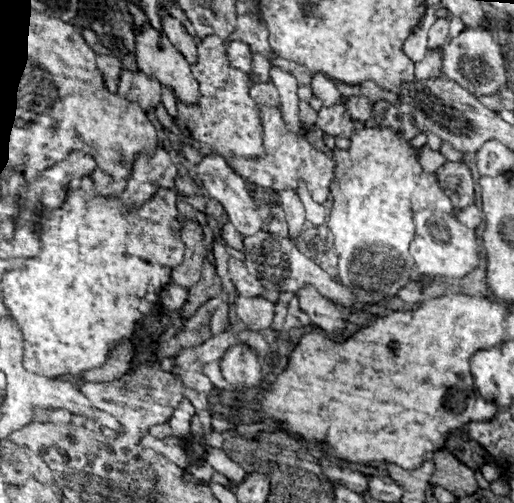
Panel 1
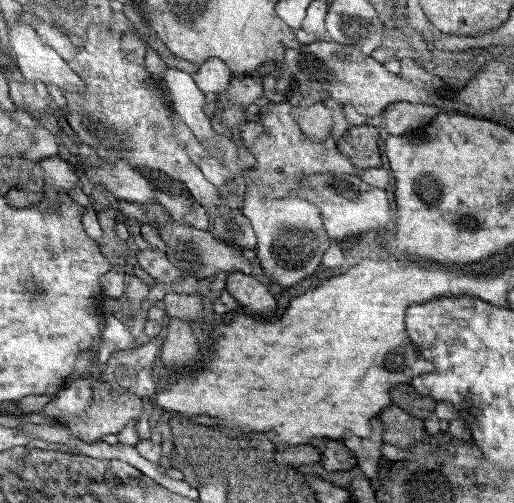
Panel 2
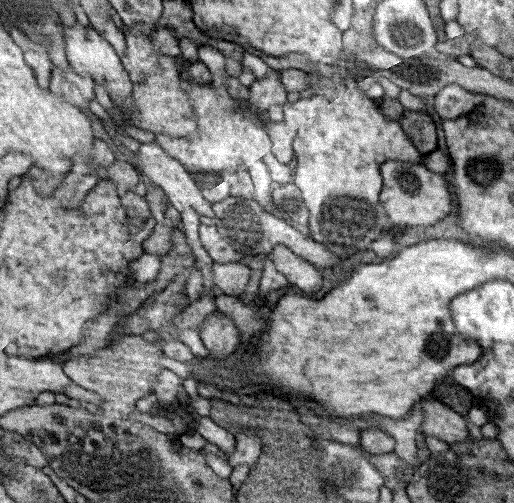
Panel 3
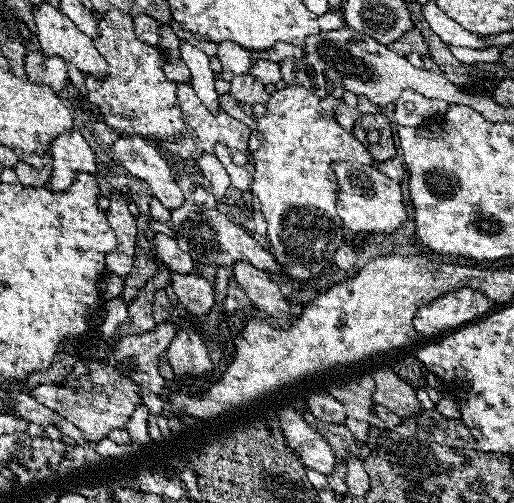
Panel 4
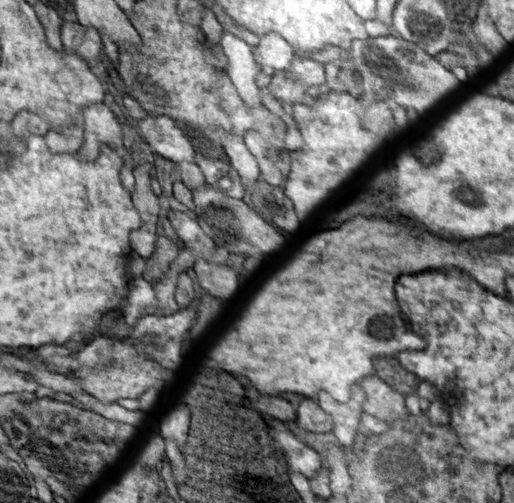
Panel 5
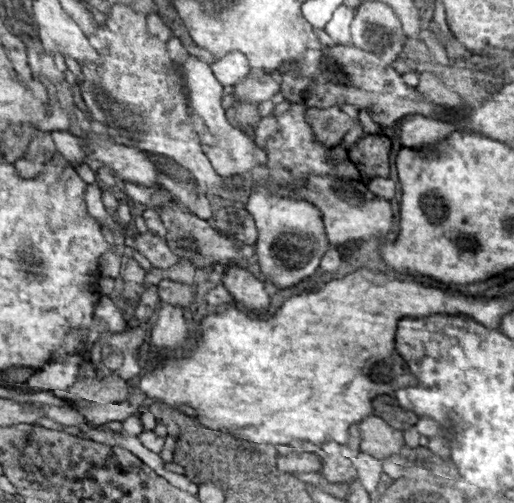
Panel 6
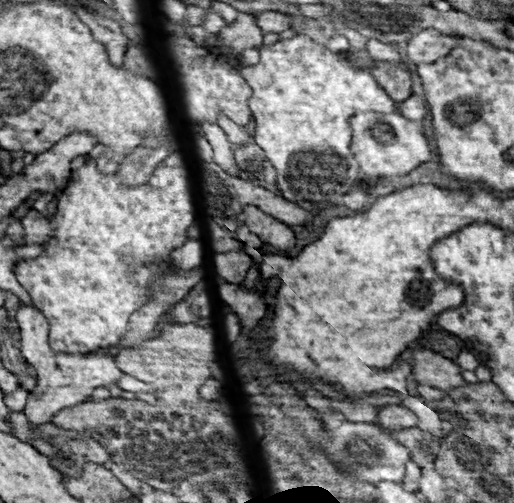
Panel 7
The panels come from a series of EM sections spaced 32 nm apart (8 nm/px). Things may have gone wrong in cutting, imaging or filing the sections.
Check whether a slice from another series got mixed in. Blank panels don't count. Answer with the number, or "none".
none

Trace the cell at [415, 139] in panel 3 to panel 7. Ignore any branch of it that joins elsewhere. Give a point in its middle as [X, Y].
[391, 77]

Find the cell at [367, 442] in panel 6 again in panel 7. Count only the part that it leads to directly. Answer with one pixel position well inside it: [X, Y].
[432, 370]

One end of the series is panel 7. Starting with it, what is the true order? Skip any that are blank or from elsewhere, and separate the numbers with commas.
7, 3, 1, 4, 5, 2, 6

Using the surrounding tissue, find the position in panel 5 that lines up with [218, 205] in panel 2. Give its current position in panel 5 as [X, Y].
[257, 177]

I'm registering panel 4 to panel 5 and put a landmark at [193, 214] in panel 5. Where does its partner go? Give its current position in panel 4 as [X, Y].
[171, 231]

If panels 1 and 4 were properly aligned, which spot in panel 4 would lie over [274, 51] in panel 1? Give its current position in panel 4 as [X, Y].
[178, 24]

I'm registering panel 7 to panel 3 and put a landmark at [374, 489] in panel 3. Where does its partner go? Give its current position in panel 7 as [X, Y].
[399, 464]

